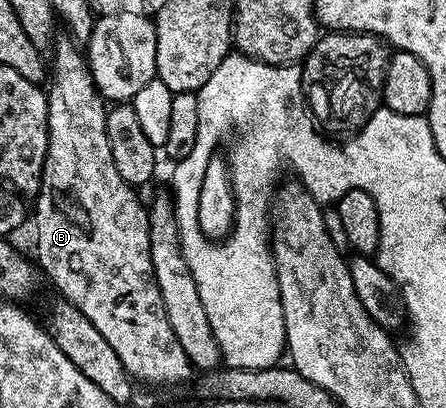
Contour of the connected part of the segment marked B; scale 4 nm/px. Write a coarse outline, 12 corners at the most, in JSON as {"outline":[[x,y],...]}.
{"outline":[[52,41],[40,271],[134,381],[195,376],[106,101]]}

